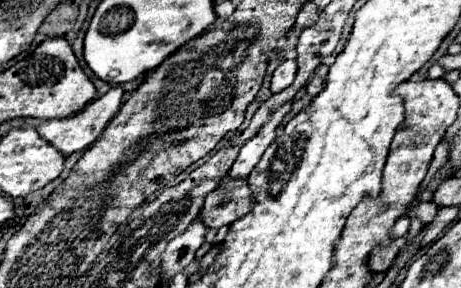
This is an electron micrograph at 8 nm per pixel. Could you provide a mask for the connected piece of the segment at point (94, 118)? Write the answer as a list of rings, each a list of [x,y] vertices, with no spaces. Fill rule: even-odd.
[[[115,86],[111,88],[107,94],[103,94],[101,98],[93,100],[83,112],[79,112],[77,116],[71,116],[71,118],[63,118],[63,120],[43,120],[39,126],[37,126],[37,132],[43,140],[47,140],[51,146],[55,146],[63,156],[69,156],[73,152],[79,152],[79,150],[85,150],[89,148],[103,132],[103,128],[107,126],[107,122],[119,112],[121,108],[121,98],[123,98],[123,88],[121,86]]]

